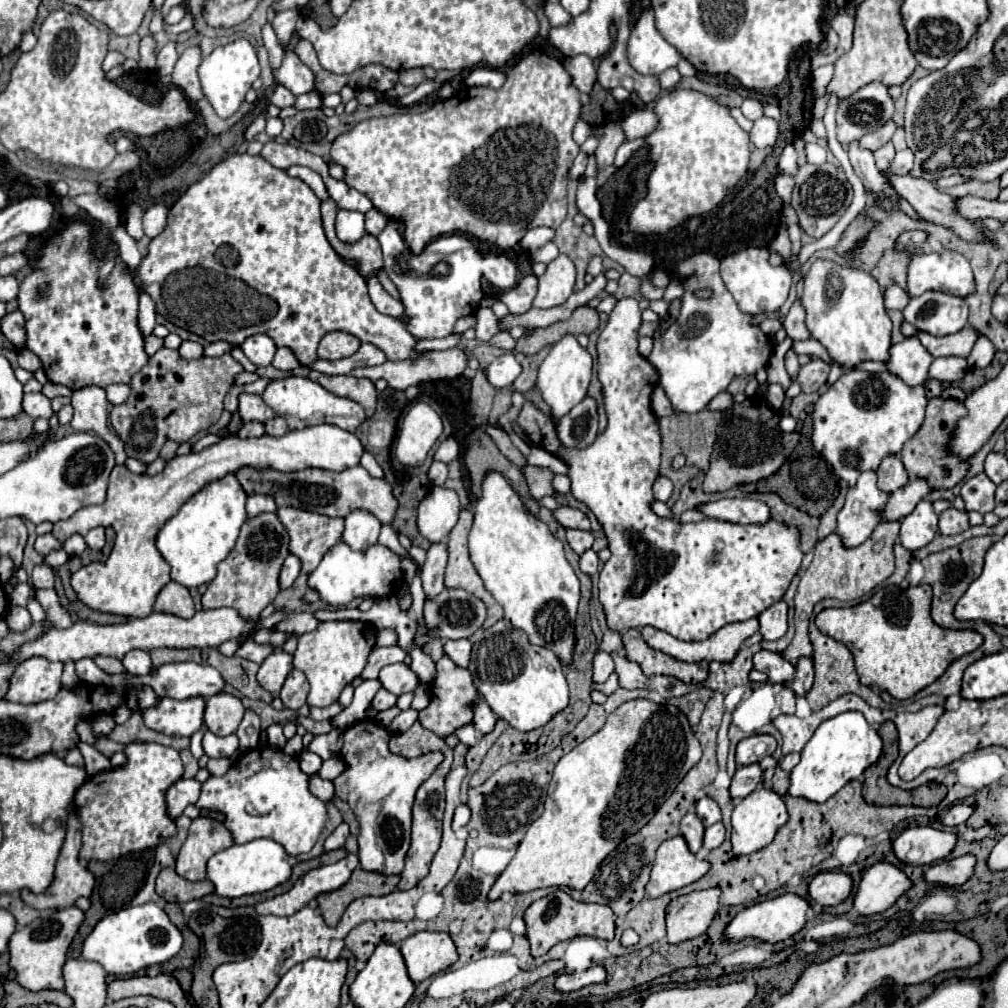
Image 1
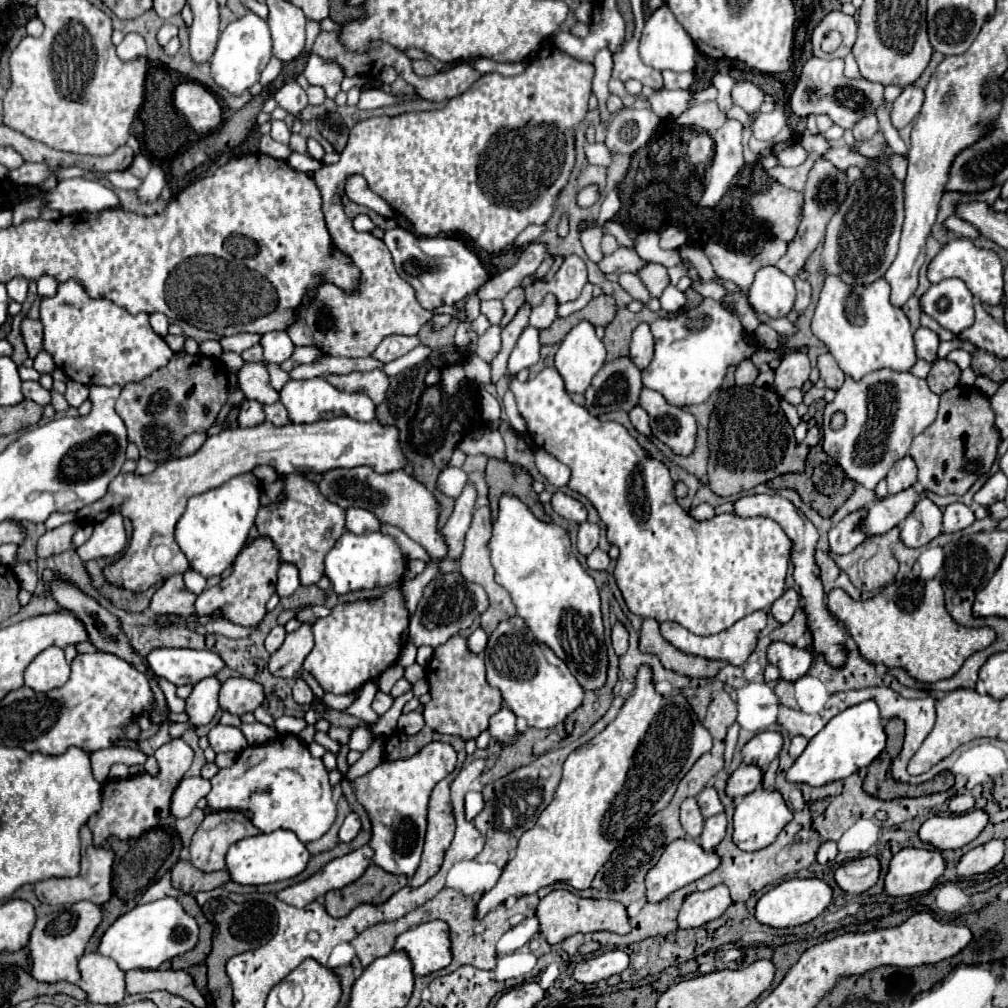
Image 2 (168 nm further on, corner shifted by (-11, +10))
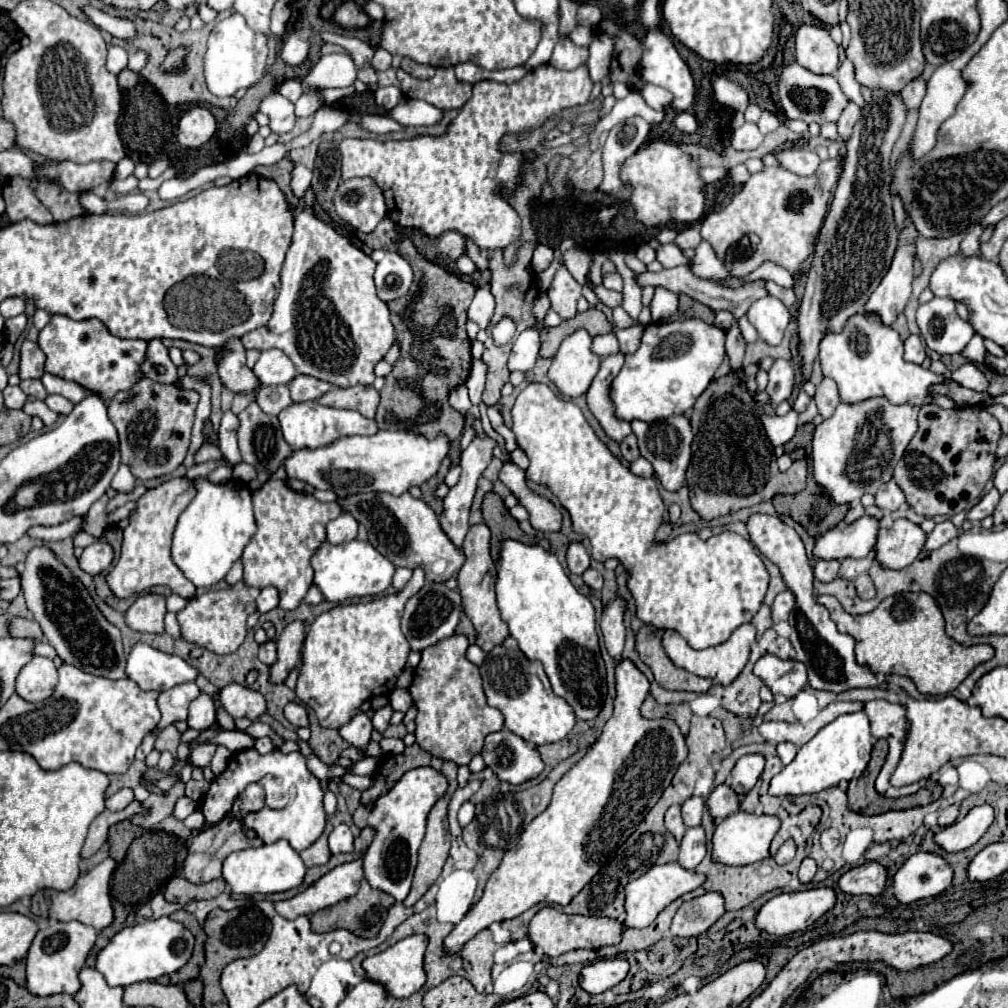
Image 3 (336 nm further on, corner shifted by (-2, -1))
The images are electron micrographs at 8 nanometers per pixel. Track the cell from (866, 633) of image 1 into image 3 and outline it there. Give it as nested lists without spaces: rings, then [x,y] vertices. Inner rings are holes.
[[[927,592],[889,596],[873,612],[861,616],[847,614],[833,596],[819,596],[817,602],[829,610],[839,632],[847,632],[855,638],[857,664],[869,666],[873,674],[907,676],[915,682],[921,694],[949,694],[977,664],[993,658],[993,648],[989,644],[963,646],[949,638],[945,634],[943,614]]]

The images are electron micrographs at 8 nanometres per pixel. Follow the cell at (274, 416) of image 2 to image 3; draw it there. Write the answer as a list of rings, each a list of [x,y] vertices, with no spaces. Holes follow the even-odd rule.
[[[251,402],[241,414],[239,414],[239,430],[237,430],[237,436],[239,436],[239,450],[241,450],[241,458],[247,462],[247,464],[253,464],[259,472],[257,480],[253,480],[249,486],[255,490],[257,486],[261,486],[269,474],[273,474],[277,468],[281,468],[283,460],[291,454],[291,446],[285,442],[283,434],[281,434],[281,428],[279,428],[279,420],[277,416],[269,416],[265,414],[257,402]]]

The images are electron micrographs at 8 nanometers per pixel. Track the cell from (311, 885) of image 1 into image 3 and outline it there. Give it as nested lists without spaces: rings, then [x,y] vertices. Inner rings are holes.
[[[359,858],[359,860],[333,868],[331,872],[321,876],[315,884],[311,884],[301,894],[297,894],[289,900],[277,902],[275,910],[283,918],[289,918],[289,920],[303,916],[303,914],[309,916],[321,908],[333,906],[333,904],[357,894],[361,878],[363,878],[363,860]]]

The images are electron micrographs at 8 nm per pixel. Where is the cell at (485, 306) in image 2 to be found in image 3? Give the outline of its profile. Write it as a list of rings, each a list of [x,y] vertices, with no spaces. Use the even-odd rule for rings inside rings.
[[[479,288],[479,290],[477,290],[477,294],[475,294],[475,298],[473,298],[471,306],[469,306],[467,316],[469,316],[469,320],[477,322],[481,330],[485,330],[485,328],[489,326],[491,316],[493,316],[493,312],[491,312],[491,292],[489,292],[489,288]]]

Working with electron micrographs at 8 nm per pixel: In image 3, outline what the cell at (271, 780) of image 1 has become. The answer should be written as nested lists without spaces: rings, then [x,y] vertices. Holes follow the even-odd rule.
[[[253,748],[251,750],[241,750],[235,752],[227,764],[227,770],[221,772],[219,776],[215,776],[215,780],[211,782],[209,792],[205,794],[205,798],[201,800],[201,812],[205,816],[205,822],[209,826],[217,824],[233,806],[233,800],[245,790],[247,784],[251,782],[261,782],[263,778],[281,780],[281,791],[287,791],[287,804],[275,804],[275,806],[265,806],[263,810],[249,814],[245,820],[251,820],[251,830],[265,842],[265,844],[273,844],[281,838],[285,838],[293,850],[301,852],[305,848],[309,848],[325,830],[325,810],[323,810],[323,790],[319,786],[319,780],[309,772],[307,768],[307,760],[301,752],[289,752],[283,754],[278,748],[272,752],[261,756],[257,754]]]

